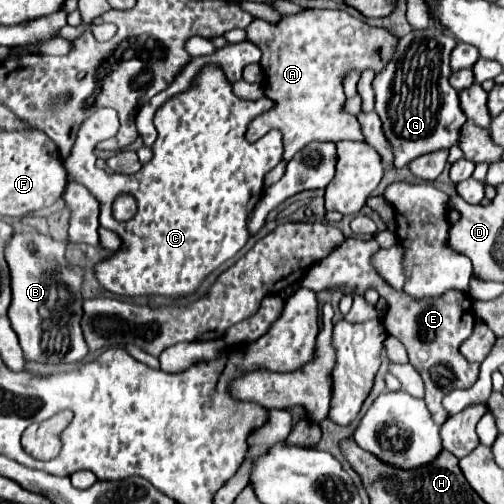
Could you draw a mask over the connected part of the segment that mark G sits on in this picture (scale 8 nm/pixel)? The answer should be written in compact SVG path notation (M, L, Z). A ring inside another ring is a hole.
M433 28L411 30L399 38L391 62L373 80L375 112L393 148L395 168L403 168L427 152L451 148L459 140L459 130L467 118L459 106L459 92L449 84L449 56L455 46L457 38Z

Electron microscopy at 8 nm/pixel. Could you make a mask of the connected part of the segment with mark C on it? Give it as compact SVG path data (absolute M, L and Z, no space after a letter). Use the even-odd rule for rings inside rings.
M205 66L203 72L199 74L199 78L195 80L195 84L193 84L191 90L187 90L187 92L183 92L183 94L171 98L165 106L161 106L161 108L157 110L157 114L155 114L155 128L157 128L157 132L159 132L159 138L157 138L157 142L153 144L153 154L155 154L155 156L153 156L151 162L147 162L147 164L145 164L137 174L133 174L133 176L107 174L105 170L101 170L101 168L95 166L95 154L93 154L93 150L85 150L85 148L83 148L86 146L95 148L99 142L114 137L117 134L120 127L117 112L111 108L100 108L91 114L91 118L87 118L87 120L81 124L79 132L77 132L77 140L75 140L75 144L73 144L73 150L71 150L69 158L65 160L65 168L67 168L69 174L75 176L75 180L77 180L79 184L83 184L83 186L101 202L101 218L99 218L101 226L105 226L105 228L117 232L117 234L123 238L123 250L119 250L115 256L111 256L109 260L105 260L105 262L101 262L101 264L95 266L97 280L99 280L99 284L101 284L105 290L115 292L115 294L119 294L119 296L151 296L151 294L181 296L181 294L191 294L191 292L207 278L209 272L213 272L213 270L215 270L217 266L221 266L223 262L231 260L231 258L245 246L245 242L249 240L247 216L249 216L249 212L255 208L255 204L259 202L259 198L261 198L261 194L263 194L263 178L265 178L265 174L281 162L281 154L283 154L282 135L278 130L269 131L263 138L259 138L259 140L253 142L253 144L245 140L245 132L247 132L249 122L251 122L257 114L267 112L271 106L273 106L273 102L267 100L267 98L259 98L259 100L241 100L241 98L237 98L237 96L233 94L233 90L231 90L231 84L223 78L223 72L221 72L217 66ZM121 192L133 194L135 200L137 200L137 204L139 204L137 214L135 214L131 220L127 220L127 222L117 222L117 220L113 218L113 214L111 214L111 204L113 204L113 200L117 198L117 194L121 194Z

